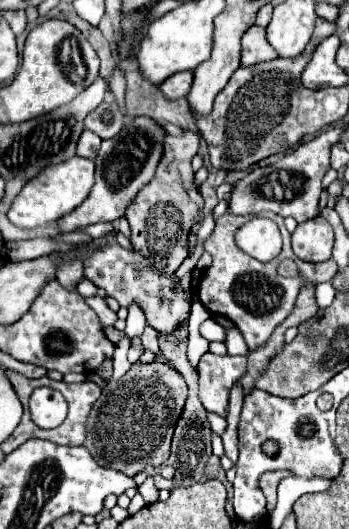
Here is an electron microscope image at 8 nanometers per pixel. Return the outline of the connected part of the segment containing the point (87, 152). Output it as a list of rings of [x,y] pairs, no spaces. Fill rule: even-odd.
[[[83,130],[77,144],[77,156],[93,160],[99,154],[99,148],[101,148],[101,138],[91,130]]]

